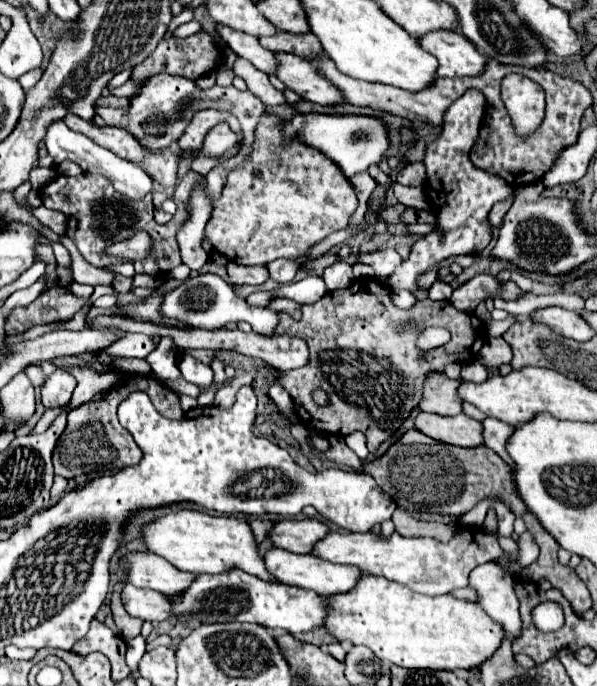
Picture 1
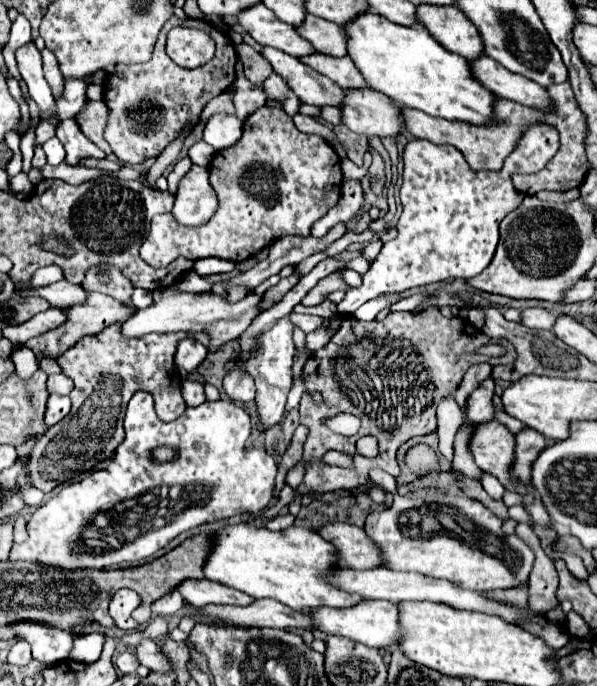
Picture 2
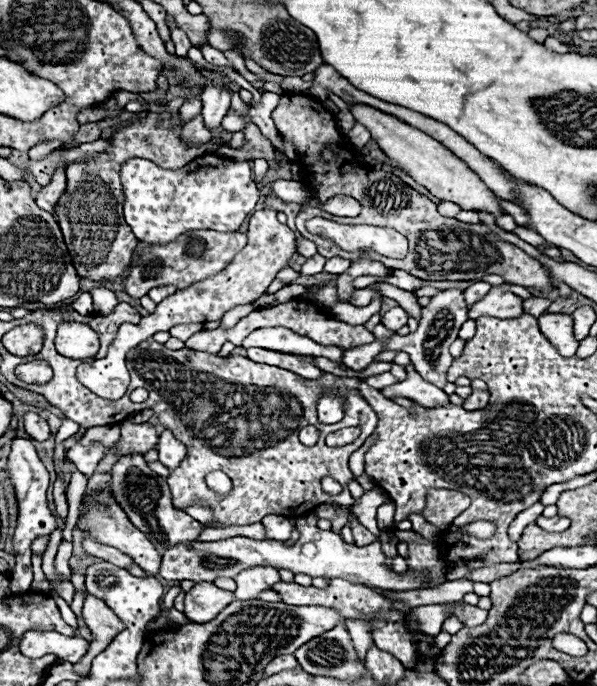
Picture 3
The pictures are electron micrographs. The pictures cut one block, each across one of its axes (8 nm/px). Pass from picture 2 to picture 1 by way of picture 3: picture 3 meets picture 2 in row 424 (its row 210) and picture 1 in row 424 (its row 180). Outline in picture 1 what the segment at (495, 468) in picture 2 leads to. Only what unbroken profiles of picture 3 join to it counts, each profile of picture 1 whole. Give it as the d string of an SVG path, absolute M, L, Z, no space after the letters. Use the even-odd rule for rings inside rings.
M422 412L416 418L416 428L438 442L452 444L452 446L476 448L476 446L484 444L482 422L478 422L466 414L458 414L458 416L448 418L448 416Z

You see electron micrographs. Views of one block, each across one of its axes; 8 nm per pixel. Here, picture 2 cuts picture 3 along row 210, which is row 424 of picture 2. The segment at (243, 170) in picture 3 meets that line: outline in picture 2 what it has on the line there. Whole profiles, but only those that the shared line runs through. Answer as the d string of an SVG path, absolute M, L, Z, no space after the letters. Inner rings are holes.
M136 392L132 396L132 400L128 402L128 410L126 410L126 416L124 416L124 428L126 428L126 440L118 446L116 454L110 458L108 466L99 470L95 470L87 475L84 480L80 482L74 482L74 484L66 484L62 486L62 490L52 496L44 506L40 506L30 522L28 522L28 540L24 544L14 544L12 550L10 550L10 560L36 560L36 562L42 562L42 564L52 564L52 566L60 566L60 568L108 568L108 566L118 566L122 562L140 562L140 560L146 560L150 558L154 552L158 552L160 548L164 548L172 538L176 538L178 534L190 530L190 528L196 528L200 524L206 524L206 522L218 522L218 520L226 520L226 518L232 518L236 514L258 514L262 512L268 502L272 500L272 490L274 490L274 478L276 478L276 460L266 452L266 450L246 450L246 440L252 432L252 420L250 416L246 414L246 410L242 406L236 406L234 402L230 400L216 400L216 402L204 402L196 408L186 408L184 410L184 416L174 420L174 422L162 422L156 412L154 412L154 400L148 392ZM156 446L174 446L178 450L178 458L168 462L168 464L154 464L150 454Z

